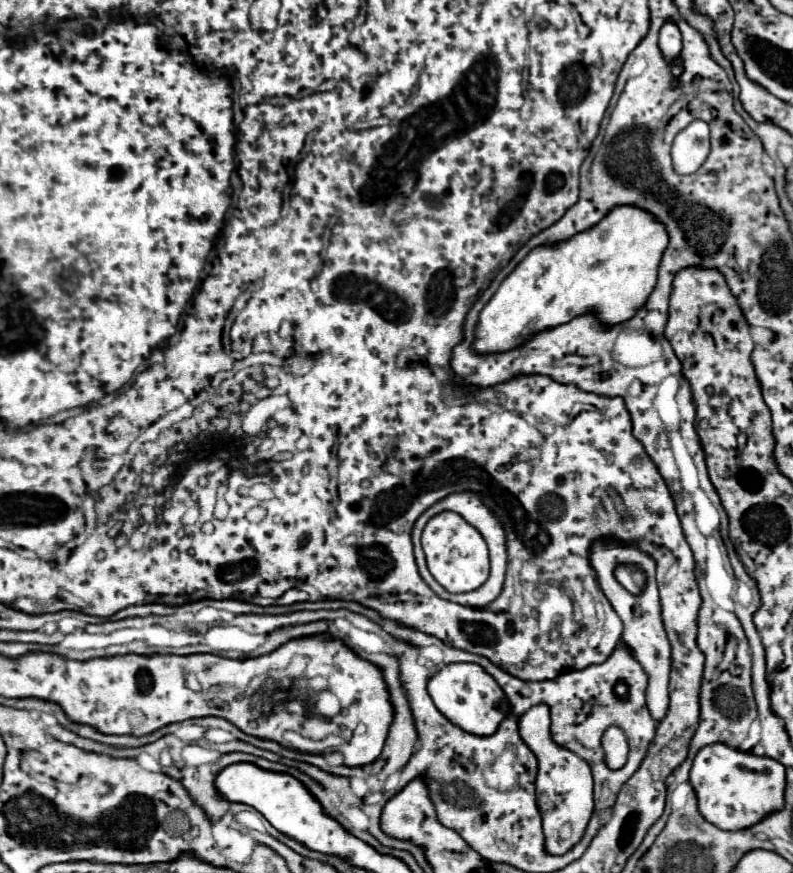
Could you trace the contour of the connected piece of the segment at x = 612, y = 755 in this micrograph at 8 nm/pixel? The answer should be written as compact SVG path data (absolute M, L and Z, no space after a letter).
M609 727L603 733L601 747L605 751L607 767L609 769L621 769L623 763L627 761L627 753L629 753L629 745L627 745L625 733L619 727Z

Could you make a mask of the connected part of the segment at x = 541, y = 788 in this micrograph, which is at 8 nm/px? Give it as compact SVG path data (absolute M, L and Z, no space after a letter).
M545 703L533 705L521 719L519 731L523 741L531 747L539 761L537 773L537 807L543 819L543 835L545 835L545 851L549 855L567 853L585 833L585 827L593 813L593 777L587 761L577 757L575 753L561 749L551 741L549 733L549 707Z

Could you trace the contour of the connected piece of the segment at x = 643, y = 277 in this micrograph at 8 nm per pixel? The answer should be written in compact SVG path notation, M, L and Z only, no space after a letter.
M621 205L611 209L593 229L559 245L533 249L479 313L471 349L479 355L505 353L537 333L585 313L593 313L605 327L631 319L657 283L657 269L667 243L665 227L651 213Z

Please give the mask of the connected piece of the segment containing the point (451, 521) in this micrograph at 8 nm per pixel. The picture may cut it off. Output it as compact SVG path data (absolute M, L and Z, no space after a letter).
M453 511L433 517L423 531L423 551L427 555L427 567L431 575L451 593L469 593L481 587L489 577L489 553L487 543L475 527L471 527L461 515Z

